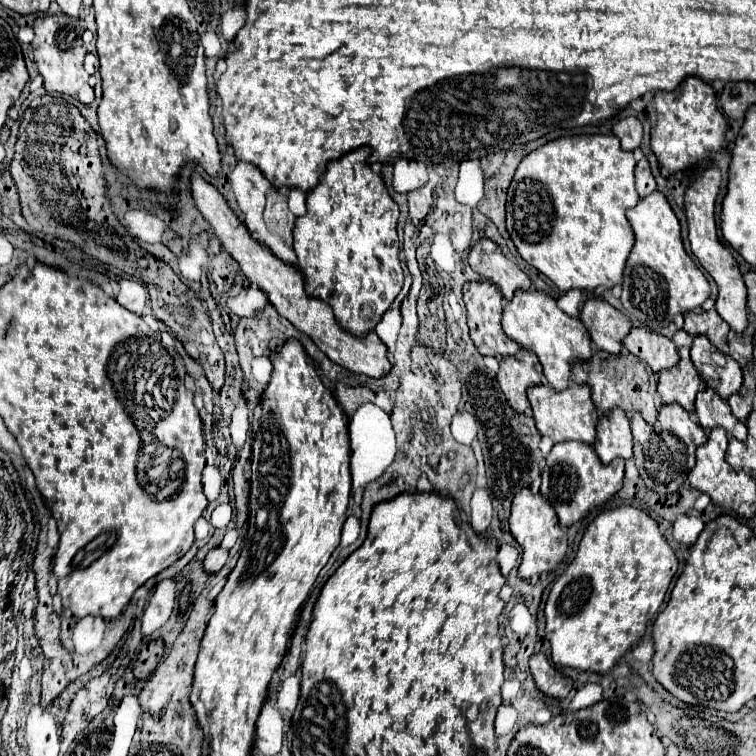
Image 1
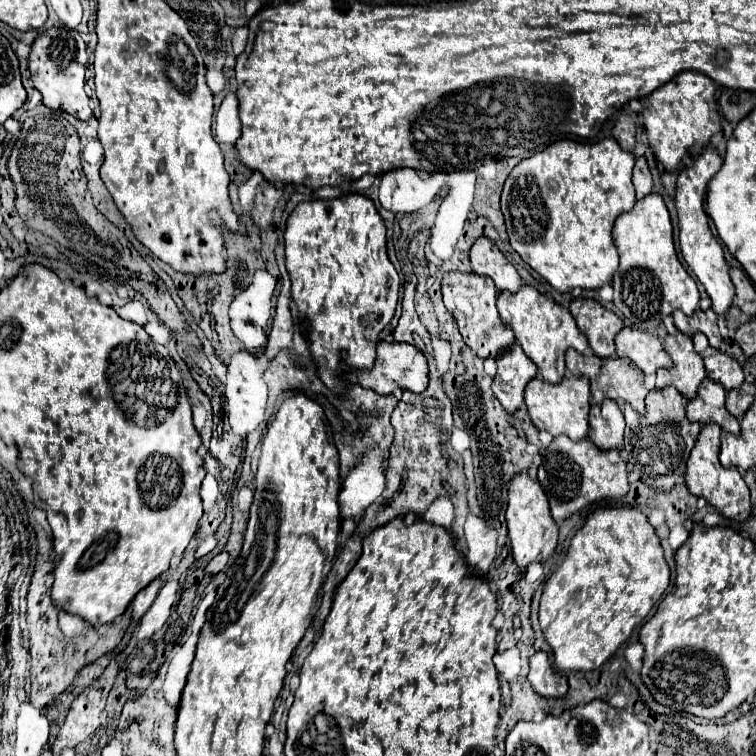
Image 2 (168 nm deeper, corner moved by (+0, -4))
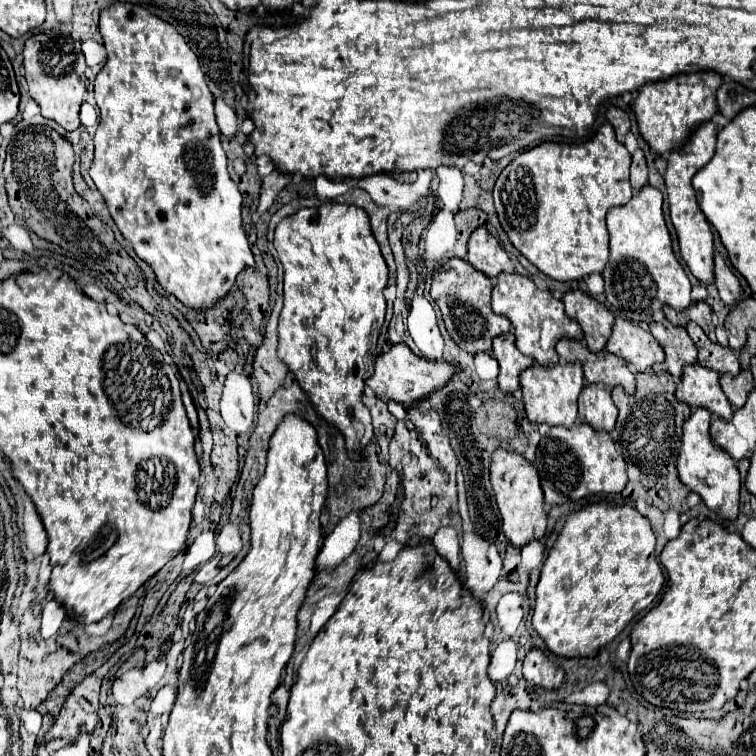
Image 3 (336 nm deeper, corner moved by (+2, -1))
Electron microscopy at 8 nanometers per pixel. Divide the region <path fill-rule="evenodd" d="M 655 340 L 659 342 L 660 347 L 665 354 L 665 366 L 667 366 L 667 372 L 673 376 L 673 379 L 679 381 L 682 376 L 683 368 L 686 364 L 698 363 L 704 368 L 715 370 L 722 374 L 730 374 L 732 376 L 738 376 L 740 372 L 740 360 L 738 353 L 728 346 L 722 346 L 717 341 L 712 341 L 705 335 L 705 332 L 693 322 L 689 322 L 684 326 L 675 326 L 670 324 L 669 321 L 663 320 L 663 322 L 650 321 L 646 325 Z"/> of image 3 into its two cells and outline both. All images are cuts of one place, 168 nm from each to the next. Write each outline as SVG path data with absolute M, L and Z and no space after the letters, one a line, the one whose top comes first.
M667 320L650 321L646 326L664 351L667 372L673 376L674 380L679 381L686 364L697 363L698 351L687 334L687 329L684 326L670 324Z
M689 322L684 328L687 329L687 334L689 334L697 348L697 363L700 366L715 370L719 375L739 375L740 360L736 350L710 340L698 324Z

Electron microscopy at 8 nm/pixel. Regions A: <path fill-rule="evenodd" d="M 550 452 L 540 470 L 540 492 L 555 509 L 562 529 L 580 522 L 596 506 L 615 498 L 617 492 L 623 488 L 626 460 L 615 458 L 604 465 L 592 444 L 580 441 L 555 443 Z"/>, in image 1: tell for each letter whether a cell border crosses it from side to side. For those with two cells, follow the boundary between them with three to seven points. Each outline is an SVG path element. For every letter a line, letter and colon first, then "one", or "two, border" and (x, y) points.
A: one

